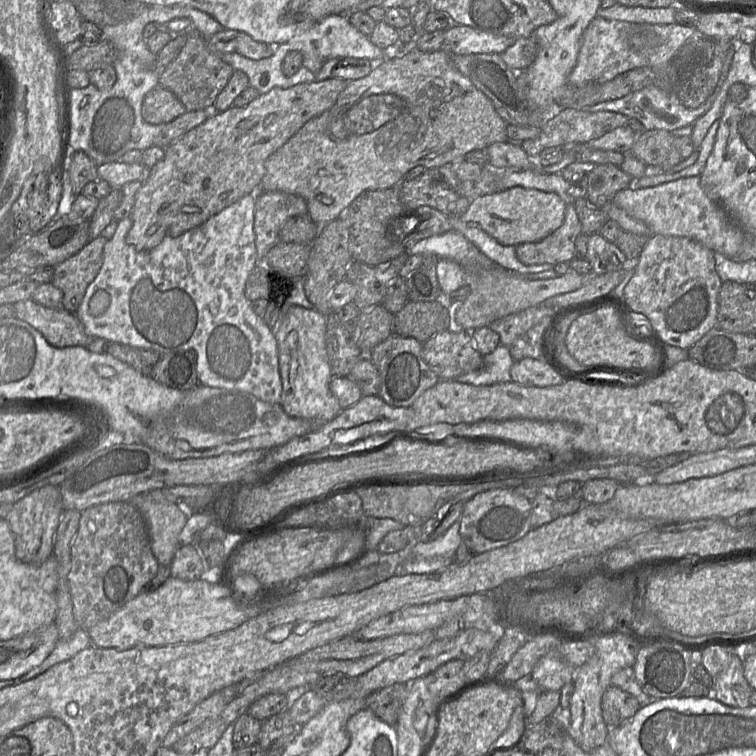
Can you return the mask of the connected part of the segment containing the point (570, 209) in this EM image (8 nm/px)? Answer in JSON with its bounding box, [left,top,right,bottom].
[517,204,582,265]

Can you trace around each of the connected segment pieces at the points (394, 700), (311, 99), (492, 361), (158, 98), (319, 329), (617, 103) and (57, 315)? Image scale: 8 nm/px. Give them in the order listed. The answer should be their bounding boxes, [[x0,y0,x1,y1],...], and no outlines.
[[365,683,408,733],[126,77,347,250],[451,344,514,386],[141,84,186,125],[274,306,342,423],[585,86,720,132],[13,299,92,348]]

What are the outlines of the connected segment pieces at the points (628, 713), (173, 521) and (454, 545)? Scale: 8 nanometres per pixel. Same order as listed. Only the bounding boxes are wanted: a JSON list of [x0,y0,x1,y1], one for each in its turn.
[[602,686,640,728],[130,489,189,566],[401,518,462,573]]

